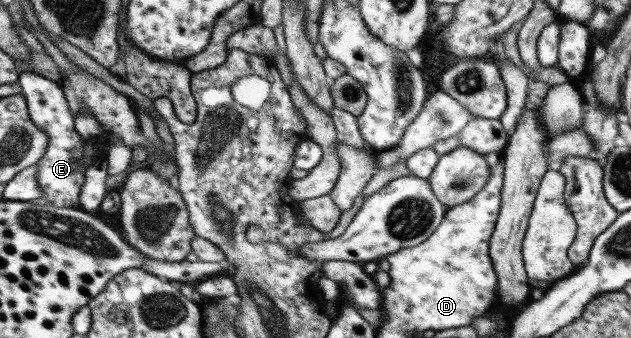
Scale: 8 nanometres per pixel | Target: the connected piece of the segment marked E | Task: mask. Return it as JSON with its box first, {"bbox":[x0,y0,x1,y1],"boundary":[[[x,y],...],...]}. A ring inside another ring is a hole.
{"bbox":[16,72,87,208],"boundary":[[[20,72],[16,82],[25,97],[30,119],[48,138],[45,154],[35,164],[38,166],[36,179],[42,190],[40,197],[47,198],[47,202],[56,207],[77,208],[80,186],[84,182],[82,150],[87,141],[74,129],[74,118],[69,112],[63,91],[59,83],[31,72]]]}

